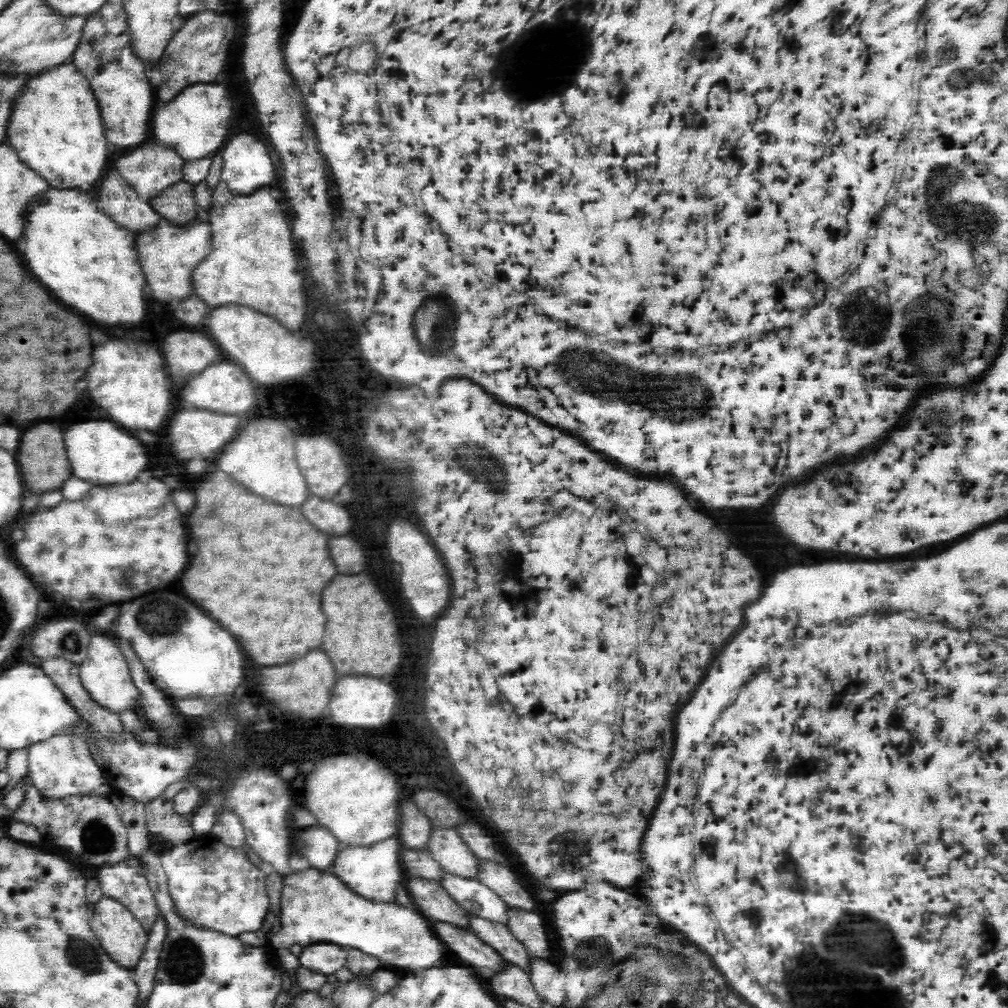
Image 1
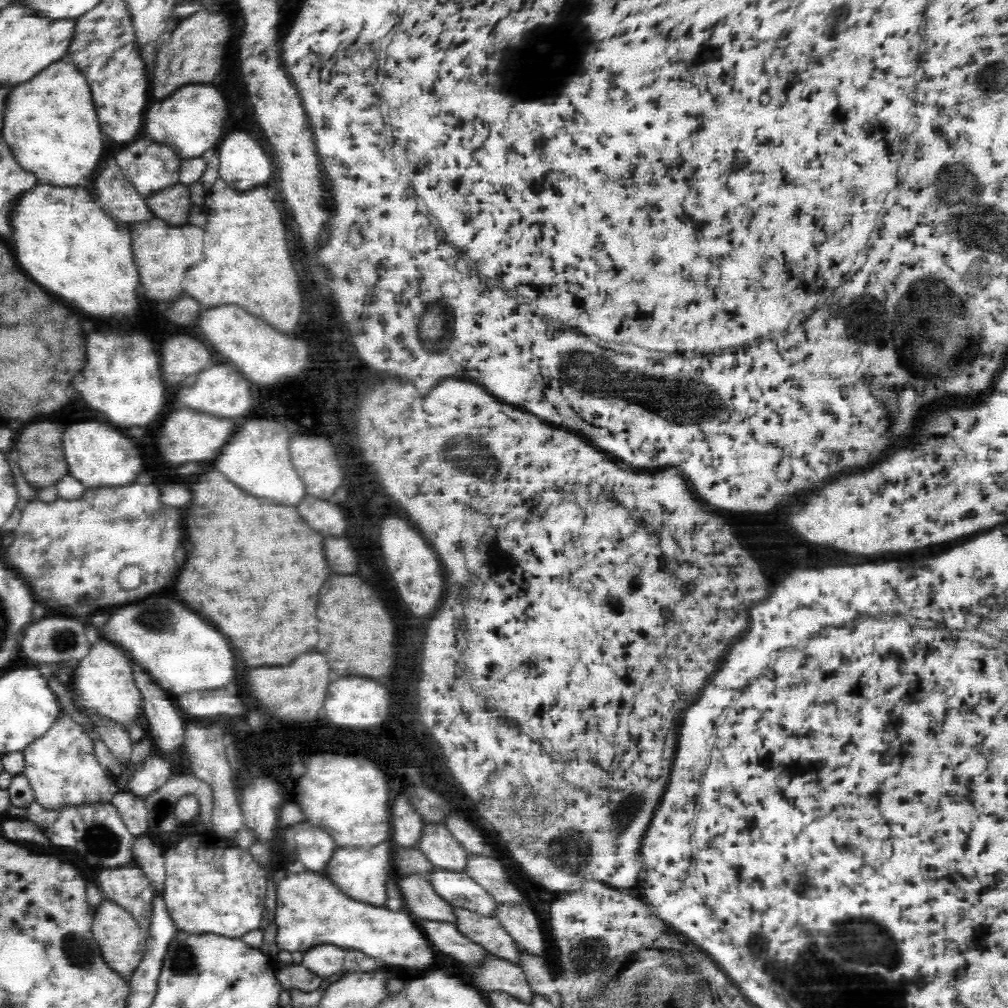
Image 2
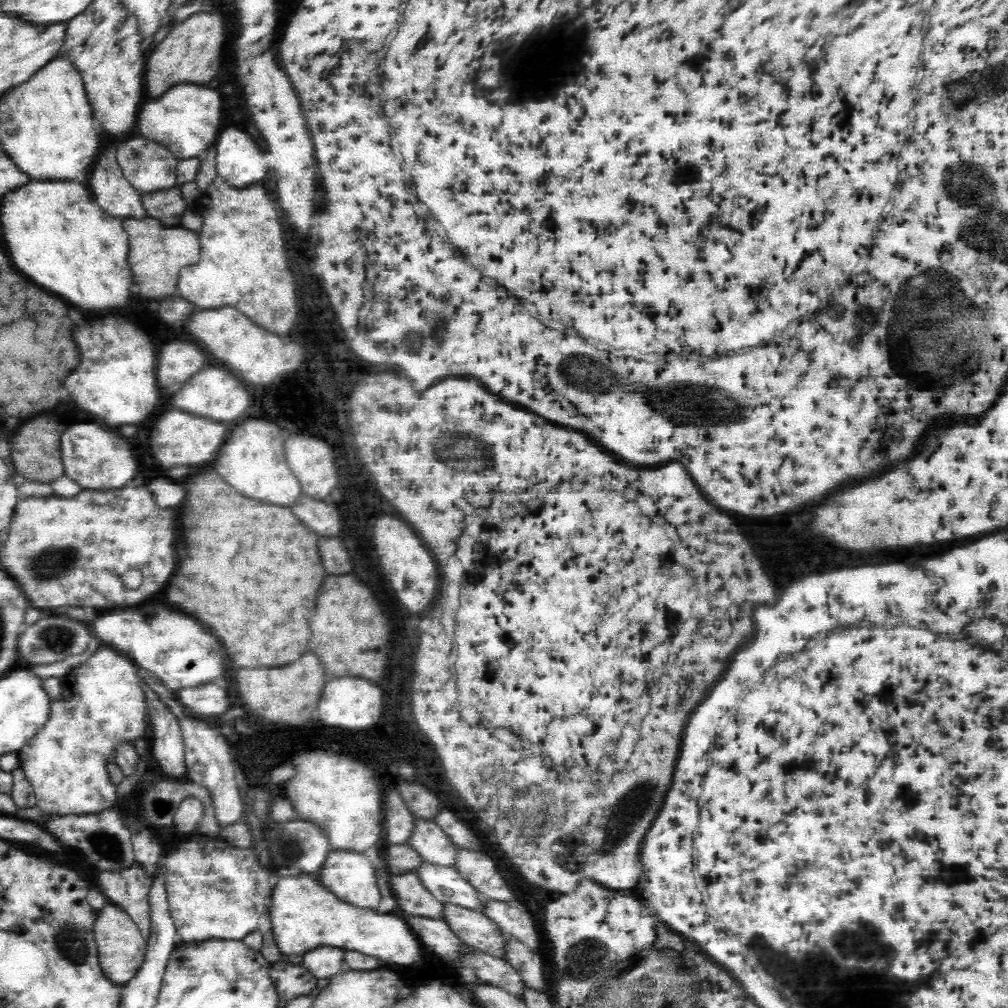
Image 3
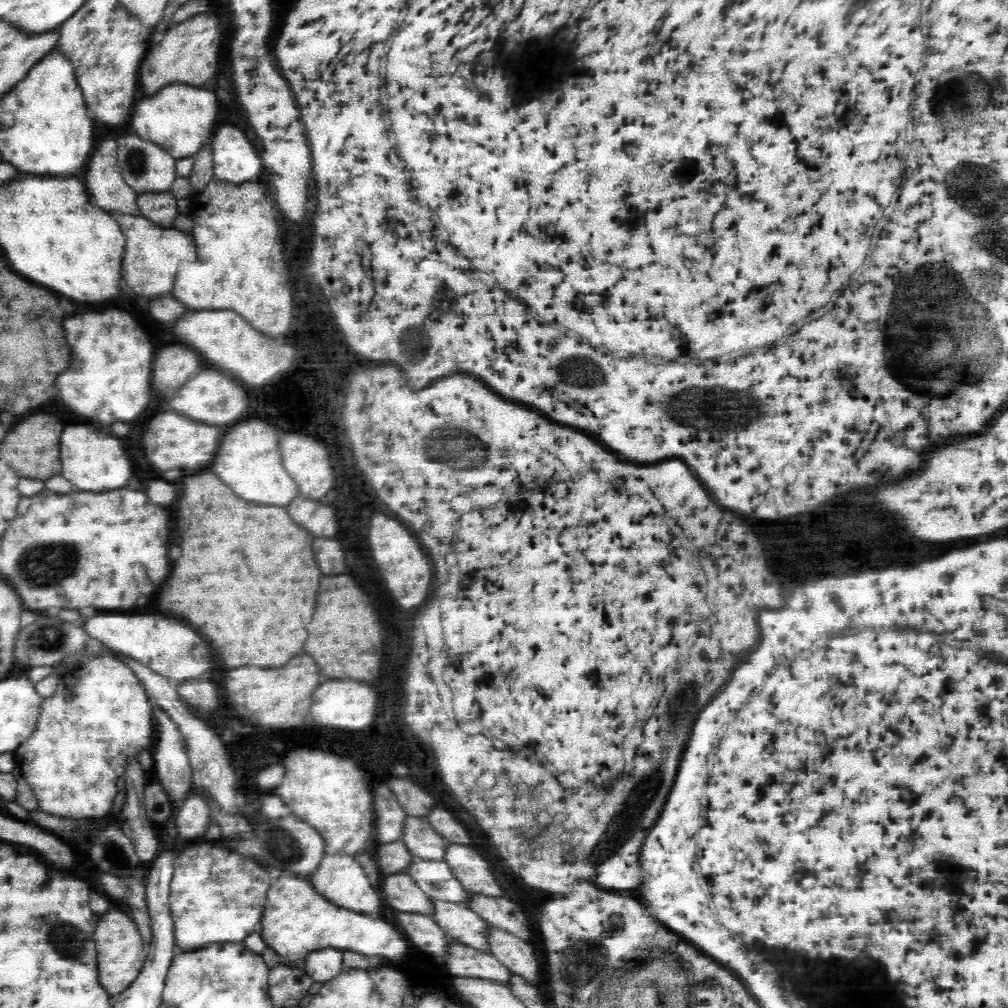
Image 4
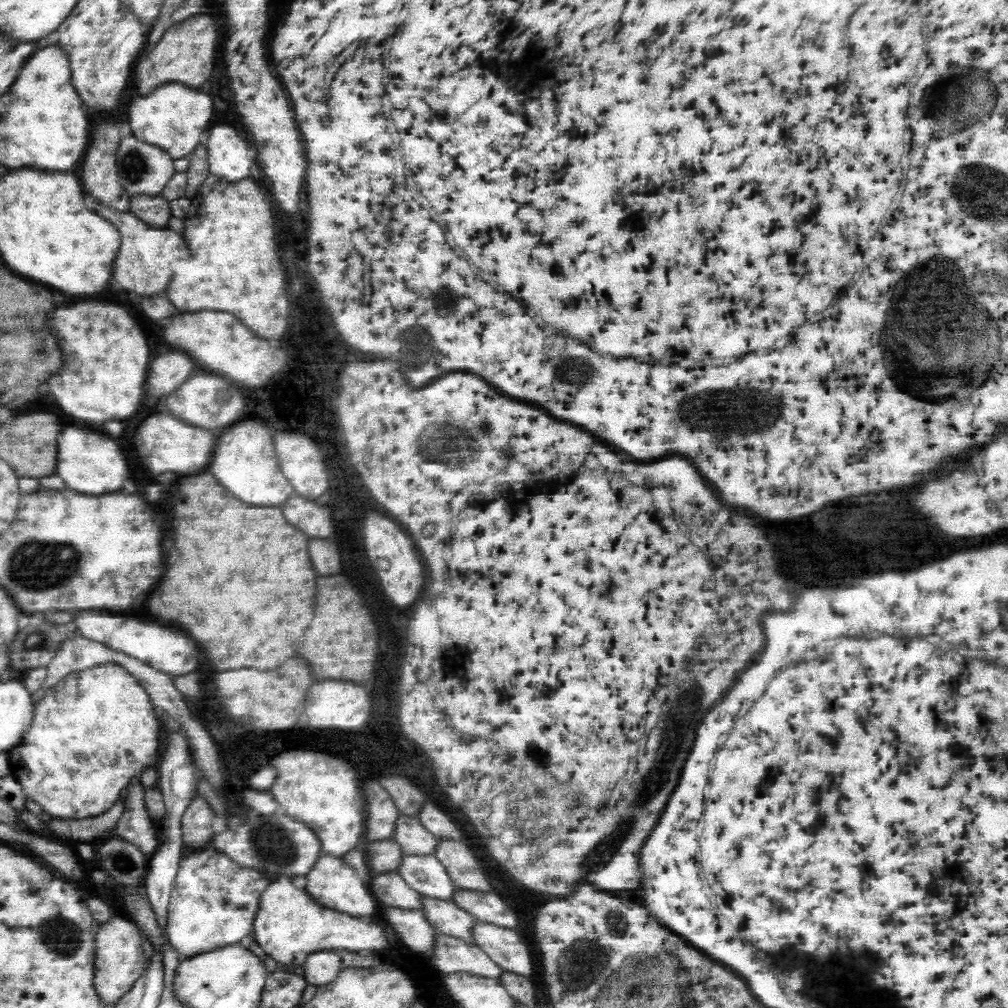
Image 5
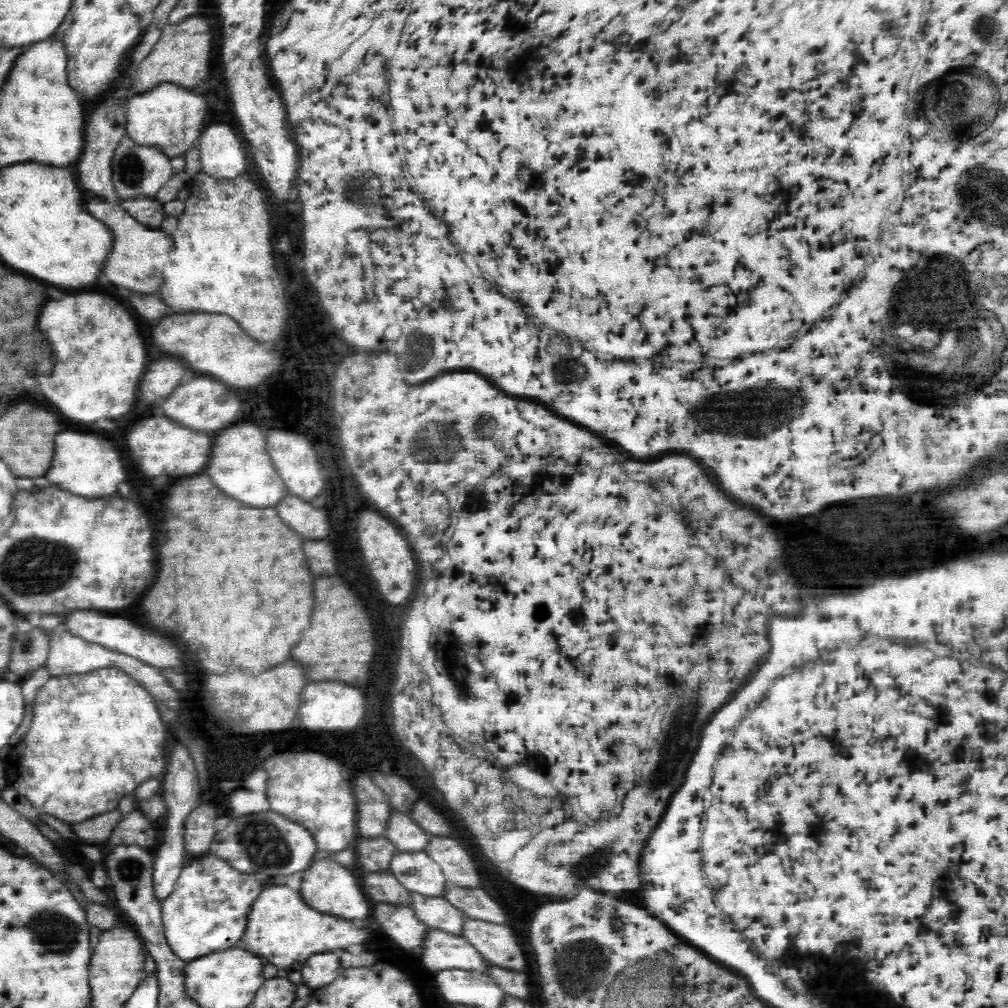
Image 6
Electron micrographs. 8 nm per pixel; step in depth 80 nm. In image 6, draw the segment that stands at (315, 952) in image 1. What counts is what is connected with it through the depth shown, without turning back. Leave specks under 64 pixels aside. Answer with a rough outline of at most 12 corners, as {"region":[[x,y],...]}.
{"region":[[334,952],[313,954],[301,969],[301,983],[321,989],[342,969]]}

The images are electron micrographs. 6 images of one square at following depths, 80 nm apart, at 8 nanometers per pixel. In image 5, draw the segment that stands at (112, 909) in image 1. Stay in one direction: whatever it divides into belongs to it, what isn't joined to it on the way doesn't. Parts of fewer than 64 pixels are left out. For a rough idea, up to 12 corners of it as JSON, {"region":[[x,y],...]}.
{"region":[[113,916],[96,927],[93,980],[115,1004],[146,970],[141,931]]}

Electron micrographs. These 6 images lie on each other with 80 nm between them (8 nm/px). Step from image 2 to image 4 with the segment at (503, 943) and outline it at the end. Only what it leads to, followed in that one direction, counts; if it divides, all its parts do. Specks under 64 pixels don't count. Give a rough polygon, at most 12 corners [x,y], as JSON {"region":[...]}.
{"region":[[431,900],[448,938],[488,952],[489,924],[466,904]]}

